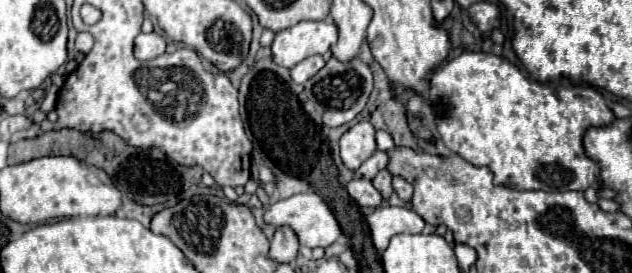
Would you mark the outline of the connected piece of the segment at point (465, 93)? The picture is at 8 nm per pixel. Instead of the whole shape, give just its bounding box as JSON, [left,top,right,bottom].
[429,52,615,192]

